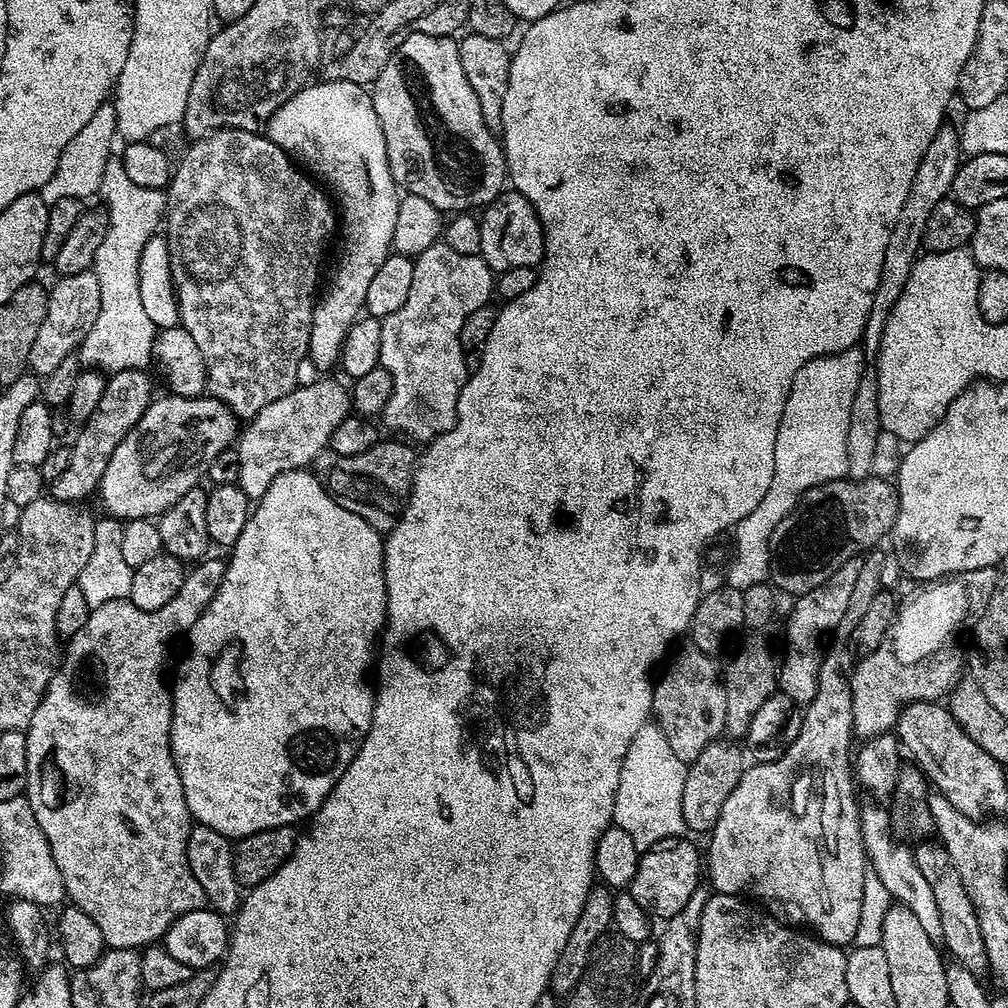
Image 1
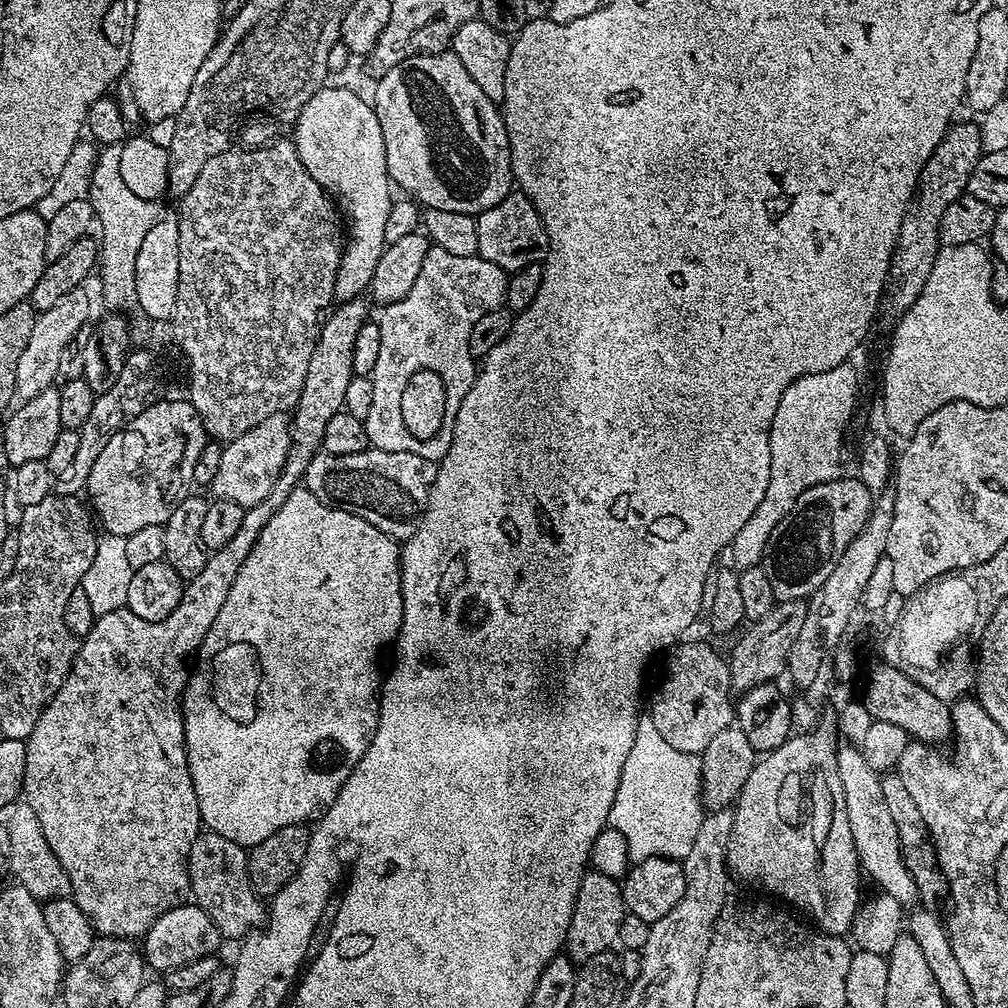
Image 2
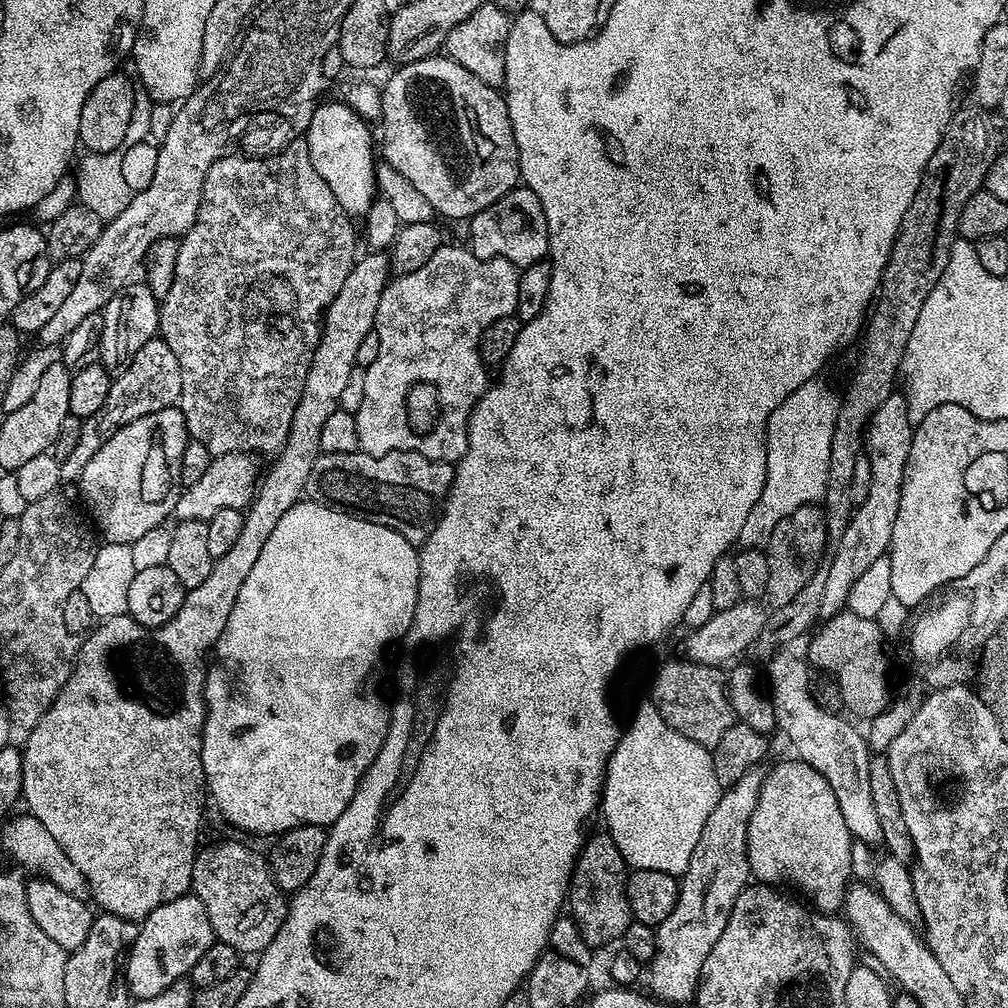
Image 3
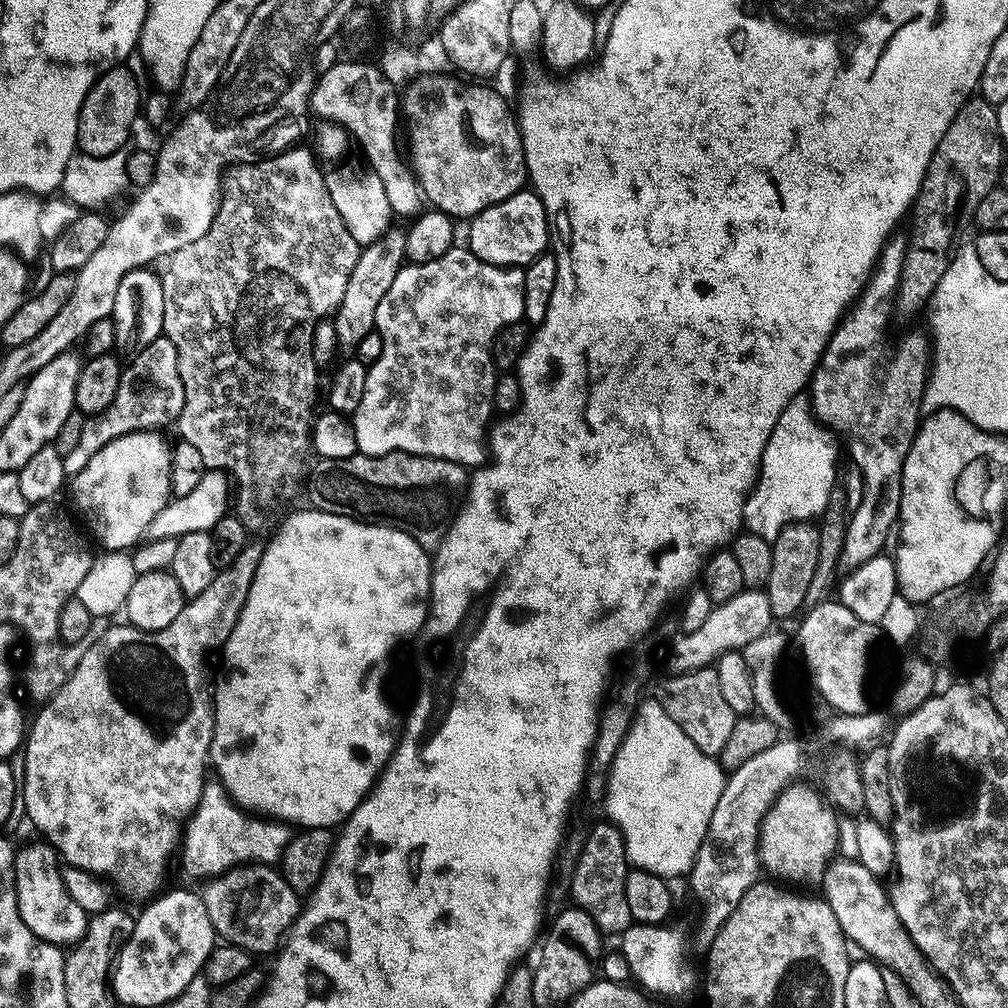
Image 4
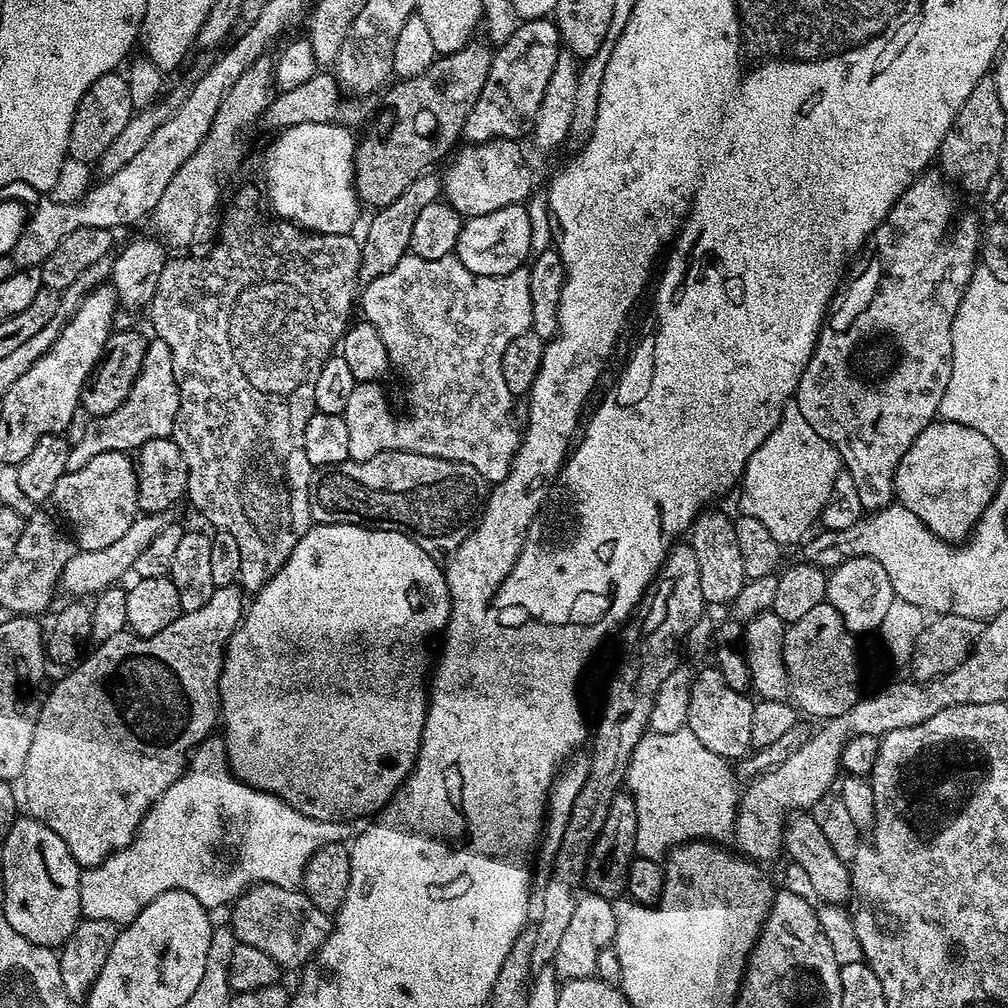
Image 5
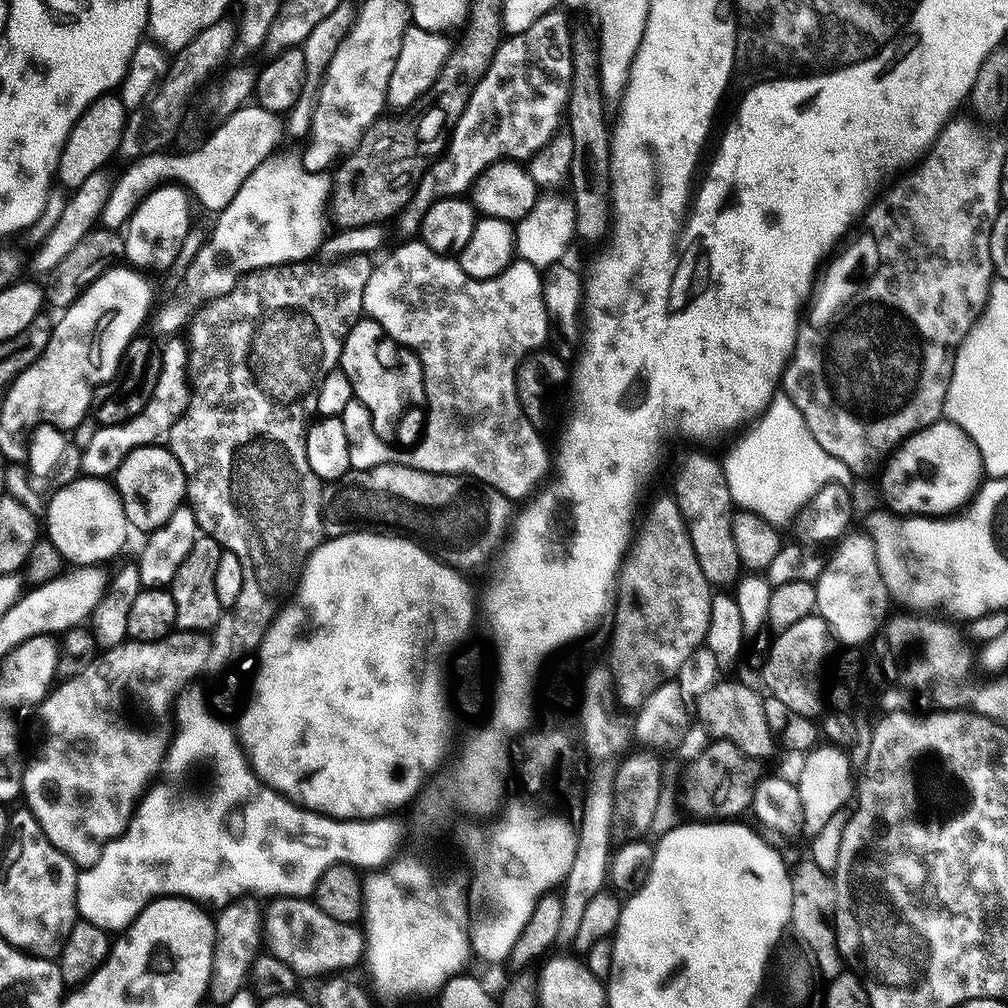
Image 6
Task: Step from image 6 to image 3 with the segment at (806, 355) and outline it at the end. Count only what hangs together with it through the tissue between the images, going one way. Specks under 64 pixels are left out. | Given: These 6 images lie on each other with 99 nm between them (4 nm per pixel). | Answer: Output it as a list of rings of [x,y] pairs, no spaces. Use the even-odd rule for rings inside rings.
[[[890,395],[873,414],[864,434],[863,455],[868,458],[870,482],[862,499],[855,505],[849,525],[846,526],[840,541],[834,544],[830,552],[829,574],[823,591],[821,617],[837,616],[848,608],[848,595],[854,582],[878,558],[888,555],[892,547],[894,518],[898,518],[898,502],[902,498],[902,482],[906,462],[910,458],[910,442],[914,425],[908,421],[908,401],[903,395]]]

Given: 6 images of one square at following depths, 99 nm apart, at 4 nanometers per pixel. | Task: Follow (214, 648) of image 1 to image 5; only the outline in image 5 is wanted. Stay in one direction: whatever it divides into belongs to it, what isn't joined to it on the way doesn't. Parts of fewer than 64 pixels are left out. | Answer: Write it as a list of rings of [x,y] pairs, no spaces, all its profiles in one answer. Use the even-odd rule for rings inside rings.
[[[316,524],[309,528],[308,533],[298,542],[298,546],[294,546],[290,558],[280,567],[278,574],[274,574],[274,578],[270,578],[270,582],[266,582],[266,586],[251,597],[250,603],[243,613],[239,628],[228,639],[224,650],[224,668],[220,671],[220,707],[218,712],[222,717],[222,728],[224,724],[222,739],[226,746],[228,765],[232,767],[232,773],[236,775],[237,780],[241,780],[252,788],[257,788],[259,792],[268,792],[270,795],[279,798],[279,800],[285,800],[294,810],[298,810],[315,820],[352,822],[355,816],[369,815],[368,817],[371,817],[391,800],[393,794],[404,783],[404,779],[412,772],[413,765],[416,764],[416,755],[420,749],[420,738],[424,729],[424,714],[428,711],[428,698],[426,695],[426,677],[430,672],[428,639],[431,636],[439,637],[443,633],[444,627],[448,625],[448,615],[452,605],[452,599],[448,593],[448,583],[444,577],[444,568],[441,565],[436,565],[436,560],[437,557],[433,553],[422,550],[422,546],[418,546],[413,540],[406,538],[406,534],[382,530],[375,526],[365,526],[362,524]]]

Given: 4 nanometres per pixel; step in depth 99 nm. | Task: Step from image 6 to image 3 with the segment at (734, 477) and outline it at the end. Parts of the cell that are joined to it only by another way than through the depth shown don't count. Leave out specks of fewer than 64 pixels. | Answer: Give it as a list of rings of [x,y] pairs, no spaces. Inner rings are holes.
[[[823,379],[808,380],[794,394],[790,394],[774,410],[768,419],[768,445],[766,446],[766,482],[758,502],[750,510],[750,515],[746,517],[746,523],[742,526],[742,534],[739,543],[744,548],[760,548],[767,541],[769,534],[774,530],[774,526],[782,518],[794,514],[807,504],[815,505],[823,501],[824,491],[827,488],[827,468],[830,459],[830,442],[834,435],[836,416],[839,414],[841,397],[835,396],[826,385]]]

